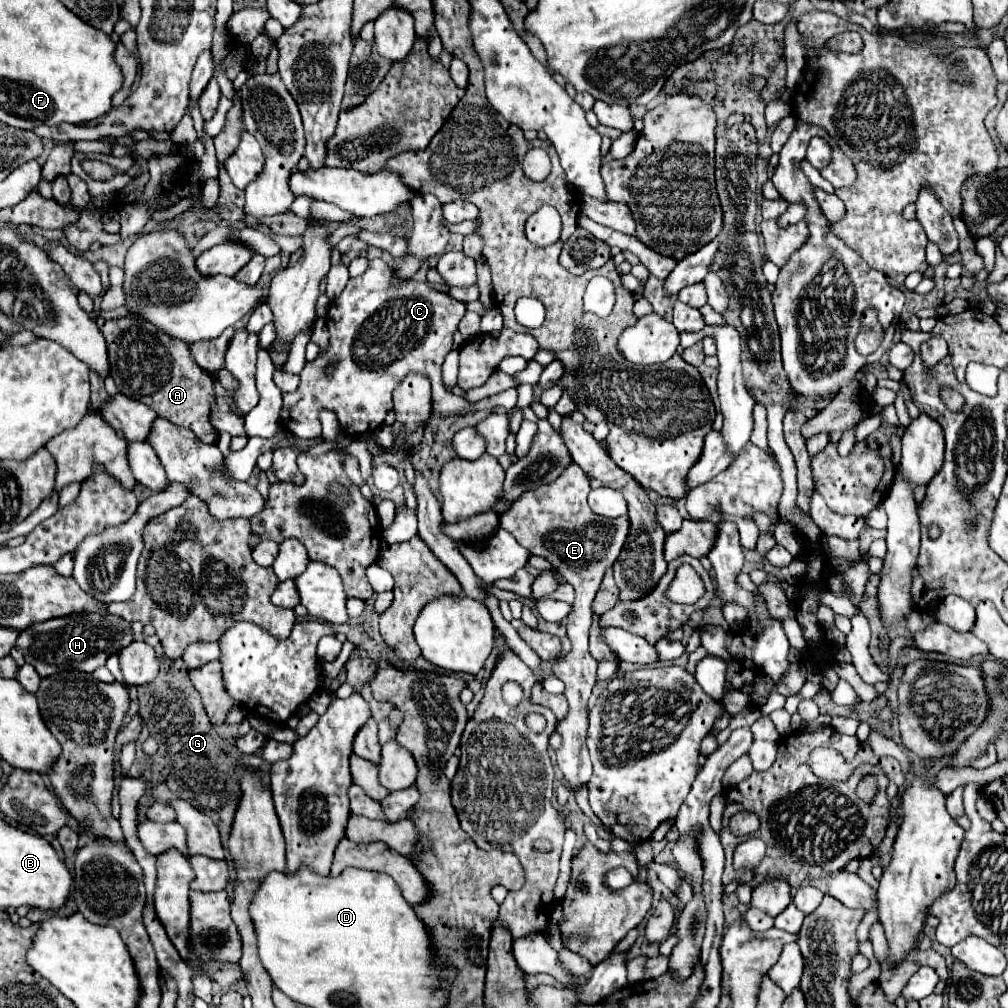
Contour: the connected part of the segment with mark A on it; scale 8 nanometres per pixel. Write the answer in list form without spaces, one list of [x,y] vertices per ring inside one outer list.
[[[138,314],[114,320],[98,318],[96,322],[108,344],[110,374],[120,394],[150,406],[160,418],[166,418],[176,426],[190,430],[214,430],[208,418],[210,404],[216,400],[214,380],[194,362],[186,342],[170,338]]]

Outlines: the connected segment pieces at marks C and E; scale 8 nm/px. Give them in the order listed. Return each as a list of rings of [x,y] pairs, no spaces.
[[[372,258],[366,272],[350,278],[344,292],[334,300],[334,312],[336,332],[340,332],[338,328],[348,328],[348,332],[344,336],[336,334],[332,378],[326,374],[330,366],[326,356],[320,354],[314,362],[306,362],[300,372],[300,386],[292,394],[282,394],[282,428],[298,438],[318,438],[322,434],[318,412],[328,408],[336,412],[340,426],[348,434],[372,432],[384,422],[386,412],[392,410],[392,390],[410,370],[428,374],[436,410],[454,412],[472,406],[446,392],[442,382],[442,362],[452,350],[452,334],[466,312],[464,302],[414,280],[406,282],[406,286],[390,286],[388,264],[382,258]]]
[[[572,464],[558,476],[556,482],[524,492],[518,498],[518,502],[514,502],[512,508],[500,518],[500,526],[508,530],[518,540],[518,544],[526,546],[532,554],[546,558],[554,566],[554,570],[558,570],[566,578],[566,582],[574,586],[574,592],[576,592],[572,612],[568,614],[572,650],[566,656],[562,656],[562,660],[552,662],[554,676],[566,684],[564,696],[568,698],[568,704],[570,704],[568,716],[556,728],[556,732],[562,736],[562,744],[556,750],[556,760],[572,792],[588,784],[592,776],[592,764],[586,748],[586,730],[588,730],[586,706],[588,706],[590,690],[596,682],[596,668],[598,668],[598,662],[588,652],[592,600],[600,588],[604,570],[616,562],[620,548],[624,546],[624,540],[630,530],[628,516],[614,518],[614,520],[598,518],[588,506],[588,494],[590,494],[590,484],[586,474],[582,474],[582,468],[578,464]]]

